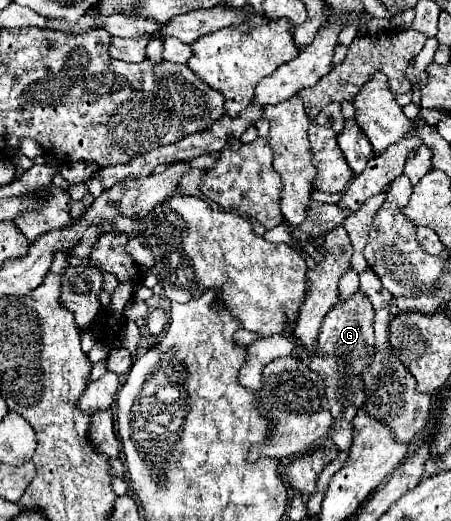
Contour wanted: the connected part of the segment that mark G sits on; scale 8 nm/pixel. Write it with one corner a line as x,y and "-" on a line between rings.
356,292
352,298
348,298
344,304
336,304
324,318
316,352
312,358
306,358
306,364
318,372
324,378
326,384
326,398
330,406
330,414
334,418
332,424
332,442
338,452
348,452
352,442
352,420
358,412
358,408
364,404
364,382
360,378
362,370
368,366
372,356
372,342
374,342
374,328
372,328
374,308
366,294

